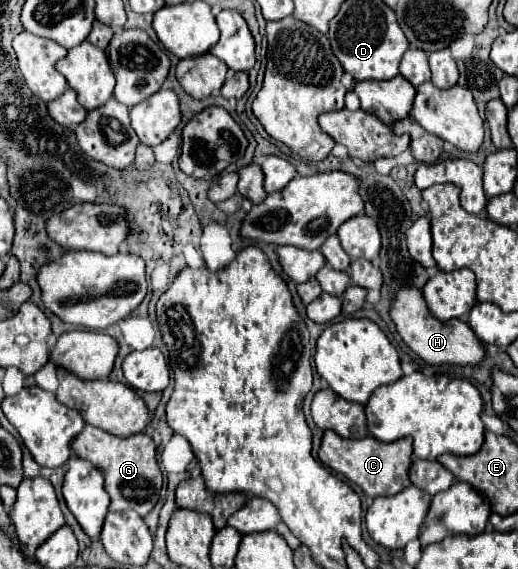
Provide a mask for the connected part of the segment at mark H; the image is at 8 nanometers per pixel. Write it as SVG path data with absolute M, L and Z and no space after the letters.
M404 287L394 293L394 301L390 305L390 319L396 325L398 335L402 341L426 363L430 365L474 365L482 361L484 349L478 337L472 333L472 329L460 321L438 321L432 313L428 313L428 305L424 301L424 295L420 289Z

